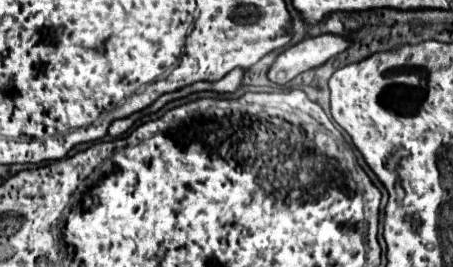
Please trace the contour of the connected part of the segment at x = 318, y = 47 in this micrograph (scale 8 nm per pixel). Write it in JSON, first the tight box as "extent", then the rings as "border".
{"extent":[268,36,346,84],"border":[[[316,36],[316,38],[304,38],[302,42],[286,48],[278,58],[276,62],[270,66],[268,70],[268,80],[274,82],[274,84],[286,84],[290,82],[292,78],[296,78],[298,74],[306,72],[306,70],[312,70],[316,66],[322,66],[326,60],[334,58],[336,54],[344,52],[346,50],[346,40],[338,40],[338,36]]]}

